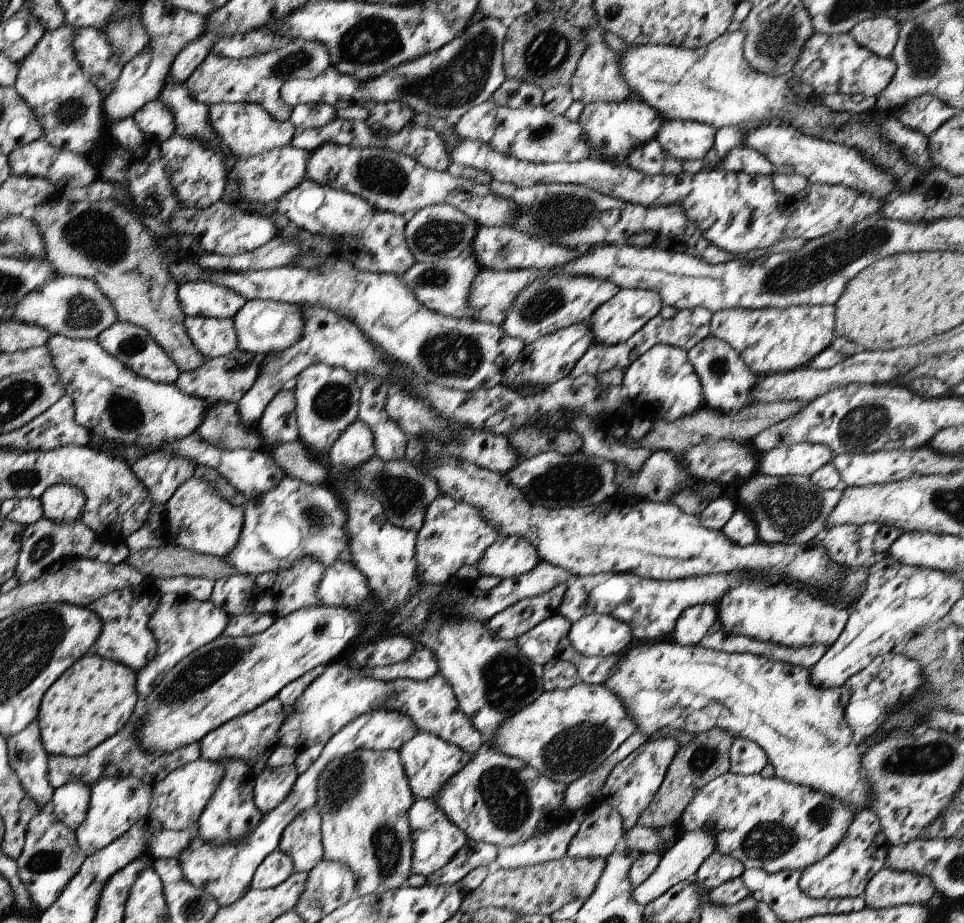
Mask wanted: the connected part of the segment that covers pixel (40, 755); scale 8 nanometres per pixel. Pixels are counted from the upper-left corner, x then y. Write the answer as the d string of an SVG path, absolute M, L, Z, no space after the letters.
M38 719L30 721L30 724L26 725L20 732L17 732L14 736L6 738L7 751L9 763L15 773L18 775L22 786L25 788L28 796L31 796L42 810L50 807L50 800L55 791L48 780L48 765L49 756L42 744L41 732L39 729Z

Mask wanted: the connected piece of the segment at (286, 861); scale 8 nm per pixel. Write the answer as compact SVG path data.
M279 848L274 849L258 865L254 873L251 888L265 891L266 889L282 884L294 871L293 860L290 855Z

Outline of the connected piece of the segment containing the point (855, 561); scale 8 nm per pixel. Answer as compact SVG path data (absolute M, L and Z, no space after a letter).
M864 523L863 525L834 525L819 538L820 544L826 549L829 559L838 565L856 568L862 565L870 567L880 562L889 554L892 543L904 533L902 529L882 523Z

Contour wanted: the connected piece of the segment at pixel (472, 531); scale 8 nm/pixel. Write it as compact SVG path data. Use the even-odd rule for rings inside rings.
M438 495L427 504L423 525L417 534L415 557L417 573L423 583L442 584L455 576L464 564L477 564L482 553L500 537L497 528L487 523L478 509L448 495Z

